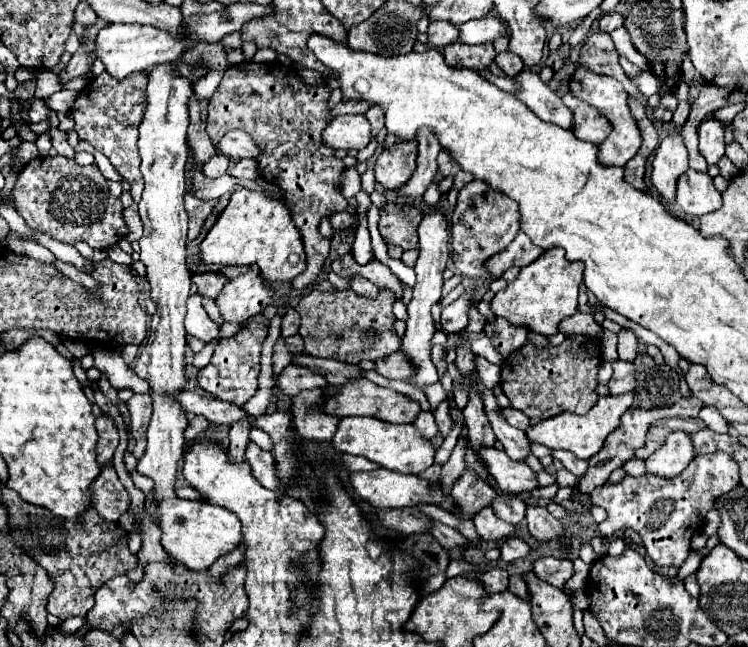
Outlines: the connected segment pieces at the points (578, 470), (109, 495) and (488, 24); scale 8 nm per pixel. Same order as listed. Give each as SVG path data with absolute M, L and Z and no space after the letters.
M554 450L552 456L556 460L560 460L564 464L566 470L570 470L574 476L584 476L586 468L588 468L588 462L586 460L580 460L580 458L574 458L574 454L566 452L566 450Z
M104 466L102 474L90 486L90 492L94 494L94 508L110 522L118 522L118 518L130 508L130 494L118 480L118 474L112 466Z
M488 14L486 18L480 20L470 20L460 26L460 40L466 44L482 44L482 42L492 42L500 36L506 36L508 24L502 22L498 16Z

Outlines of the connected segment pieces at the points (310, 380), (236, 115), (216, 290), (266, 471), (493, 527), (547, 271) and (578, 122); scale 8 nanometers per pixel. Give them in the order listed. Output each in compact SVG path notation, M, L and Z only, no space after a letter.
M288 366L278 378L276 378L276 388L282 394L288 396L298 396L302 390L312 390L312 388L324 388L328 382L322 374L312 372L310 368L302 366Z
M244 62L230 66L224 72L224 78L212 94L208 106L206 132L212 144L216 146L218 138L222 138L226 130L236 128L250 134L262 148L262 154L258 156L260 176L280 186L286 198L286 206L290 208L292 220L302 234L308 256L306 270L292 280L292 294L300 294L314 284L330 252L330 238L324 238L318 230L320 220L332 212L346 210L346 198L340 192L344 162L322 142L322 130L332 118L332 108L328 106L330 92L332 90L326 82L308 86L296 68L280 62Z
M196 272L196 274L192 274L192 282L198 286L198 294L202 298L210 298L210 300L214 300L220 294L222 286L228 280L230 278L226 278L220 272Z
M252 440L248 442L246 448L246 460L250 460L250 468L256 476L256 480L266 486L268 490L278 490L278 478L276 478L276 470L274 470L274 458L270 452L262 450L260 446L256 446Z
M484 508L478 512L478 536L482 540L494 540L494 542L502 542L508 536L514 534L514 526L500 520L490 508Z
M548 248L538 260L524 266L514 282L508 282L508 286L494 296L492 310L496 316L508 318L512 324L526 326L544 336L554 336L558 324L576 312L582 270L582 262L568 262L562 248Z
M566 94L564 98L564 104L574 112L574 128L572 132L580 138L580 140L586 140L586 142L592 142L592 144L602 144L606 140L606 136L610 134L612 126L608 122L606 116L602 116L594 106L578 100L574 94Z

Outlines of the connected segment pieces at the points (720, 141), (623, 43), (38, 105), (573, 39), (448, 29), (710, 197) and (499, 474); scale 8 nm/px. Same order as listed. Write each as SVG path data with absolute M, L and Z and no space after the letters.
M708 118L698 126L698 140L700 140L700 154L708 164L718 164L724 156L724 128L718 120Z
M624 26L618 28L618 30L614 30L610 36L612 36L612 40L614 40L616 50L618 50L620 56L626 56L632 64L636 64L636 66L642 70L648 70L651 68L647 58L632 46L632 42L630 42L630 34L626 32Z
M34 98L34 100L30 102L28 114L30 114L30 120L32 120L32 122L42 122L42 120L46 120L46 118L48 118L48 112L50 112L50 108L48 108L42 100Z
M596 8L594 9L583 21L582 23L576 28L574 29L574 31L572 32L568 43L569 45L571 45L572 47L575 47L576 45L580 44L581 42L583 42L586 39L586 35L589 33L590 31L590 27L594 21L594 19L597 19L599 17L599 15L602 14L602 11L600 10L600 8Z
M430 22L430 28L428 28L430 44L444 48L450 42L454 42L456 38L458 38L458 28L454 24L450 24L450 22Z
M688 170L678 178L676 204L690 216L702 216L722 206L722 194L714 188L706 172Z
M484 448L480 456L484 458L490 474L494 476L494 480L502 490L520 494L520 492L530 492L540 488L536 480L536 472L530 470L530 466L524 462L506 458L506 452L496 448Z

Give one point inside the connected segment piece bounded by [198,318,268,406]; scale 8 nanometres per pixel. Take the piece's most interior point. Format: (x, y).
(232, 375)

